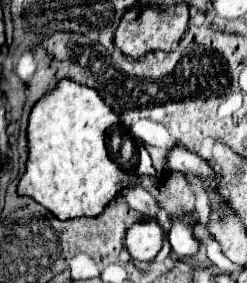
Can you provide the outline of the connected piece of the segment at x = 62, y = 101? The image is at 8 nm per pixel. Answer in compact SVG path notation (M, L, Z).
M63 79L57 83L55 91L45 95L41 101L37 101L37 105L33 107L31 115L29 115L29 127L27 127L27 137L29 137L29 161L27 161L27 171L25 175L21 177L19 181L19 195L27 195L31 199L35 199L37 203L41 203L49 213L53 213L55 217L59 217L61 221L67 221L67 219L77 219L77 217L97 217L103 213L103 209L129 185L135 185L137 183L137 177L143 175L139 171L141 167L141 147L135 139L127 139L123 137L123 127L121 127L121 121L119 121L119 115L113 113L113 109L109 105L103 103L103 99L99 97L99 93L95 89L89 89L85 85L79 85L79 83L73 83L69 79Z

